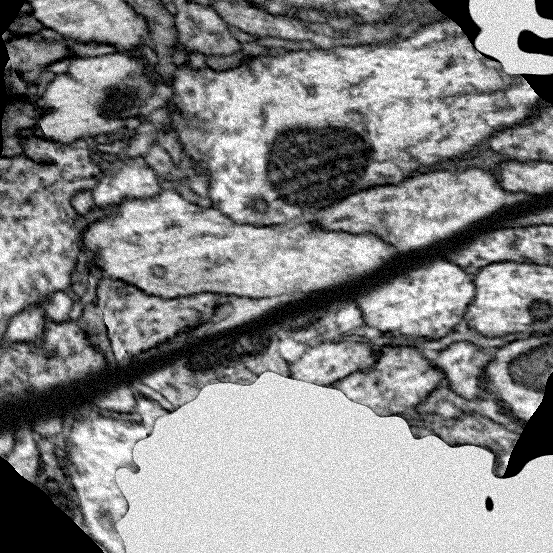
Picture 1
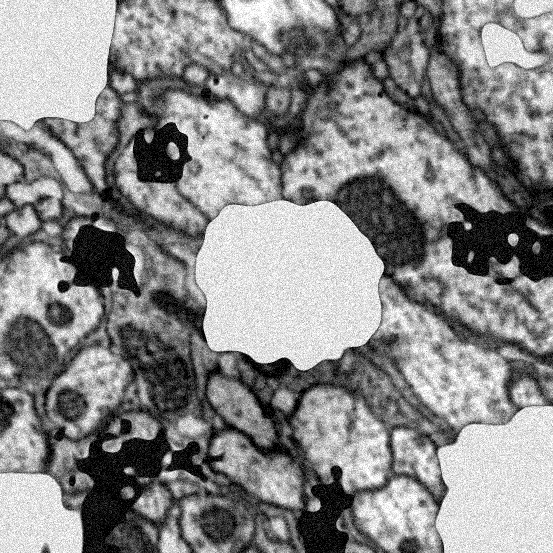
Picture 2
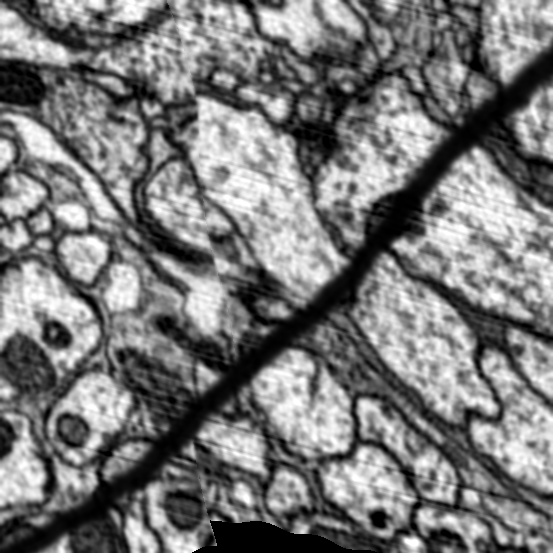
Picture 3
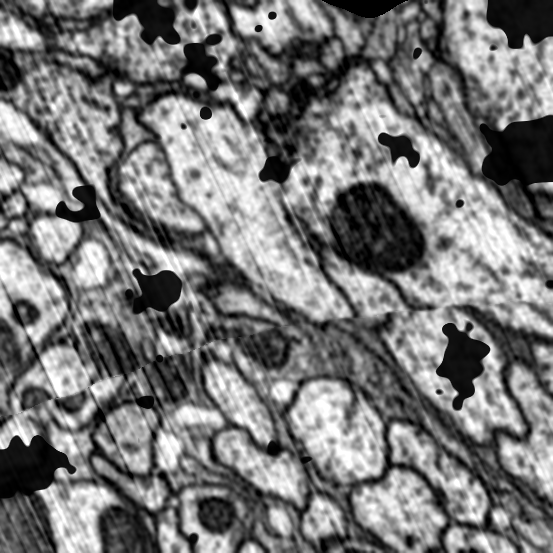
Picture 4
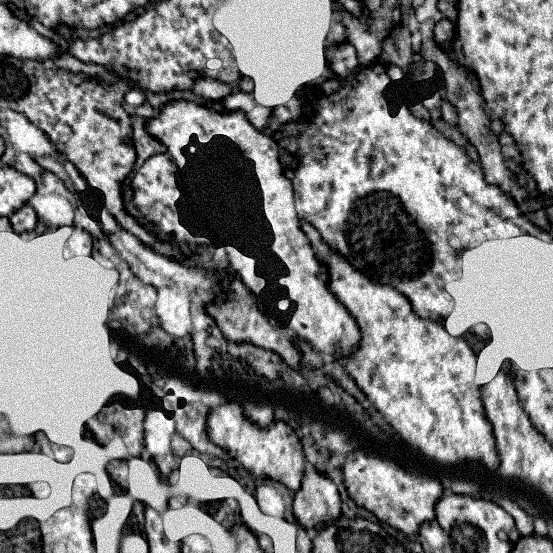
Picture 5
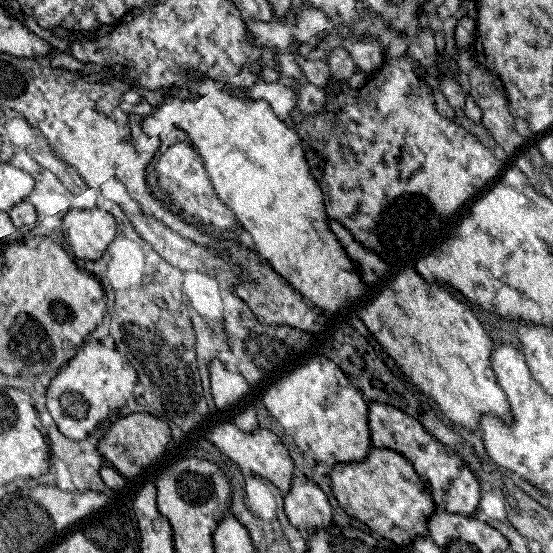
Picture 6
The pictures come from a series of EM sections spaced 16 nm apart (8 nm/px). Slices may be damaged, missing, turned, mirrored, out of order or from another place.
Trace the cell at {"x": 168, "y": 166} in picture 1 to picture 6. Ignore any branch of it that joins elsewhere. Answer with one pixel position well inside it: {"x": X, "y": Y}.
{"x": 312, "y": 100}

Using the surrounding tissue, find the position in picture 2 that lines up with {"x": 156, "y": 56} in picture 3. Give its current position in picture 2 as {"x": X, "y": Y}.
{"x": 128, "y": 30}

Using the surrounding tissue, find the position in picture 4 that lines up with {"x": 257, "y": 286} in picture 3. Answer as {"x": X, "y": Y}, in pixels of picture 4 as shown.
{"x": 225, "y": 282}

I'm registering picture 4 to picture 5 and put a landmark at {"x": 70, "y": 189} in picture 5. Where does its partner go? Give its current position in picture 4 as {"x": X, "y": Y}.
{"x": 58, "y": 177}

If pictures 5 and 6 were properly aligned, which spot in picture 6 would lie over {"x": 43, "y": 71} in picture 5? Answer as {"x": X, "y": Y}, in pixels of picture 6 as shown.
{"x": 41, "y": 70}

